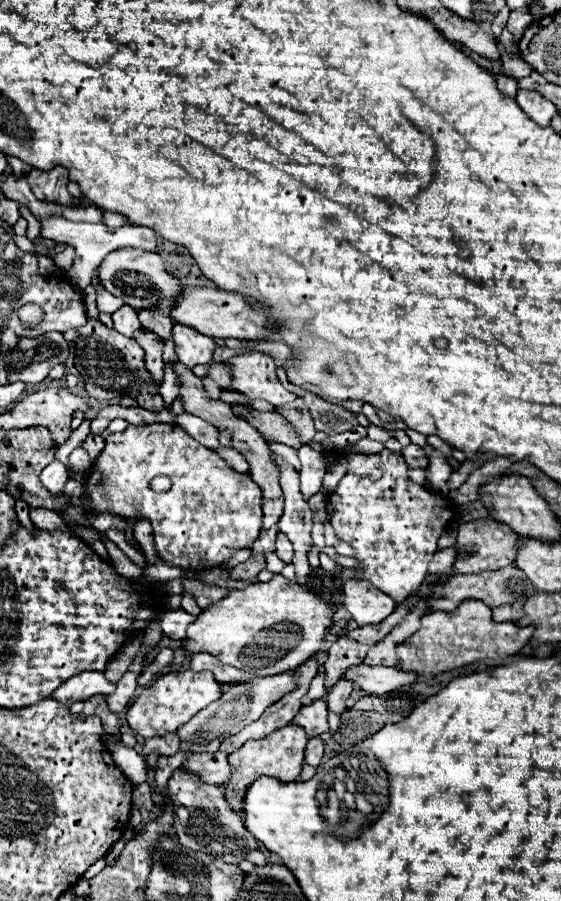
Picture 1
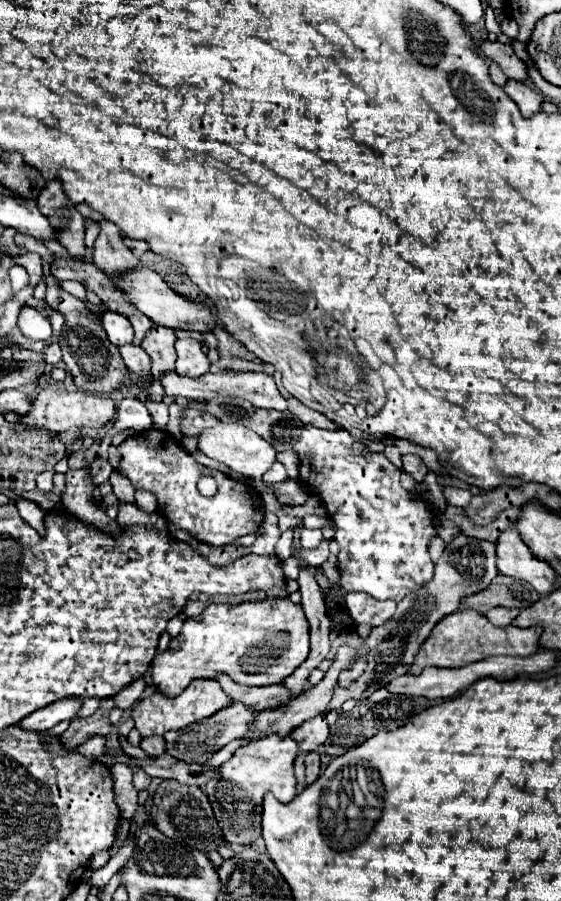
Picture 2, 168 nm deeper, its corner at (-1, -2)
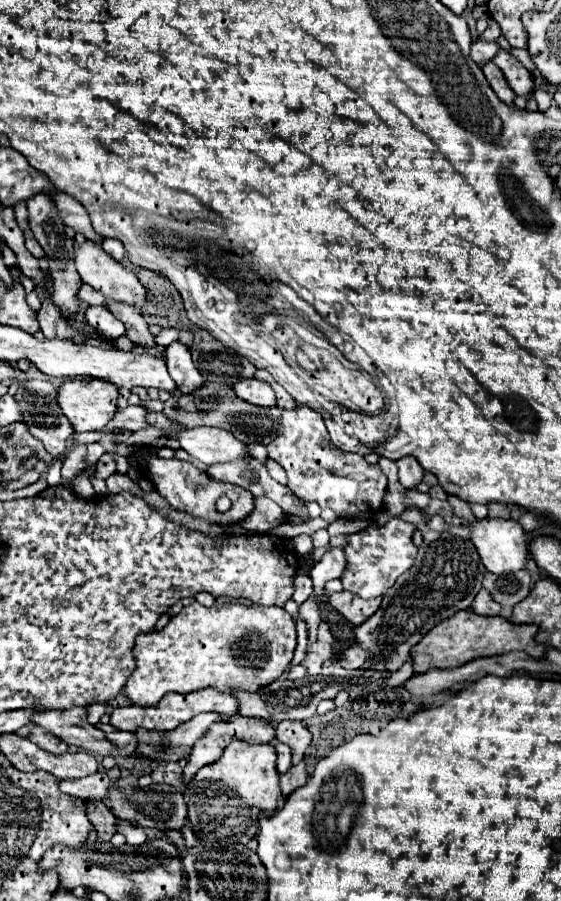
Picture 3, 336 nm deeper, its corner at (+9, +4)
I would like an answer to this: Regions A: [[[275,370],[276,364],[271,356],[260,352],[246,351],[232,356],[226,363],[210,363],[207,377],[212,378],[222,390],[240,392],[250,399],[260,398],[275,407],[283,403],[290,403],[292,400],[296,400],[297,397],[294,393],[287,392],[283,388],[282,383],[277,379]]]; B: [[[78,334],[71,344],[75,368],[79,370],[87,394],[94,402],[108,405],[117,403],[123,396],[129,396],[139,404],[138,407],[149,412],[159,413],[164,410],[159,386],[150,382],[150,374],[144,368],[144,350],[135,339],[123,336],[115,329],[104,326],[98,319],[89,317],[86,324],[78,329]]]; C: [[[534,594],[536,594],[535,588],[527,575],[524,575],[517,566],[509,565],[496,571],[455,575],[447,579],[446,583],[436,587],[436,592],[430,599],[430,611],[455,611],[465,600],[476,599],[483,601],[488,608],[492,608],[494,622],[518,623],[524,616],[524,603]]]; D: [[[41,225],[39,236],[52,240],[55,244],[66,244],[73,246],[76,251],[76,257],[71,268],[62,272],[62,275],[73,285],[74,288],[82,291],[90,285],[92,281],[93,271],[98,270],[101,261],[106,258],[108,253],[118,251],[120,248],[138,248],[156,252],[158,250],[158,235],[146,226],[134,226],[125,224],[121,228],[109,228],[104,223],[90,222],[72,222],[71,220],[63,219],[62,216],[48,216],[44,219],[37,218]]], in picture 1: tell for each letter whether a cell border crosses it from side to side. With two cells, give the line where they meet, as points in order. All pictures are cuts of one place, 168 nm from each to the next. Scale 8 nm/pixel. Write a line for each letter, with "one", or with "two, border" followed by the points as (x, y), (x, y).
A: two, border (226, 362), (230, 372), (230, 381), (226, 389)
B: one
C: two, border (523, 603), (506, 603), (492, 609)
D: one

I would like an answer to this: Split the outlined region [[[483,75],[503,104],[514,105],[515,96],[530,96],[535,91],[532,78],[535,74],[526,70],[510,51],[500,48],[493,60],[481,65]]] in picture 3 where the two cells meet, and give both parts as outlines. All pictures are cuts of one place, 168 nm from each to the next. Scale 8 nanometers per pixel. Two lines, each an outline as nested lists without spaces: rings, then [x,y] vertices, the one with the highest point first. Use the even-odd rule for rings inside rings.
[[[500,48],[493,61],[500,68],[508,86],[514,90],[515,94],[521,97],[533,94],[537,87],[537,84],[534,85],[532,82],[535,74],[526,70],[522,63],[512,56],[510,51]]]
[[[486,61],[485,64],[481,65],[481,70],[486,77],[486,81],[489,84],[491,91],[495,92],[498,99],[502,100],[503,104],[514,105],[514,97],[517,96],[517,94],[508,86],[502,71],[494,64],[494,61]]]

